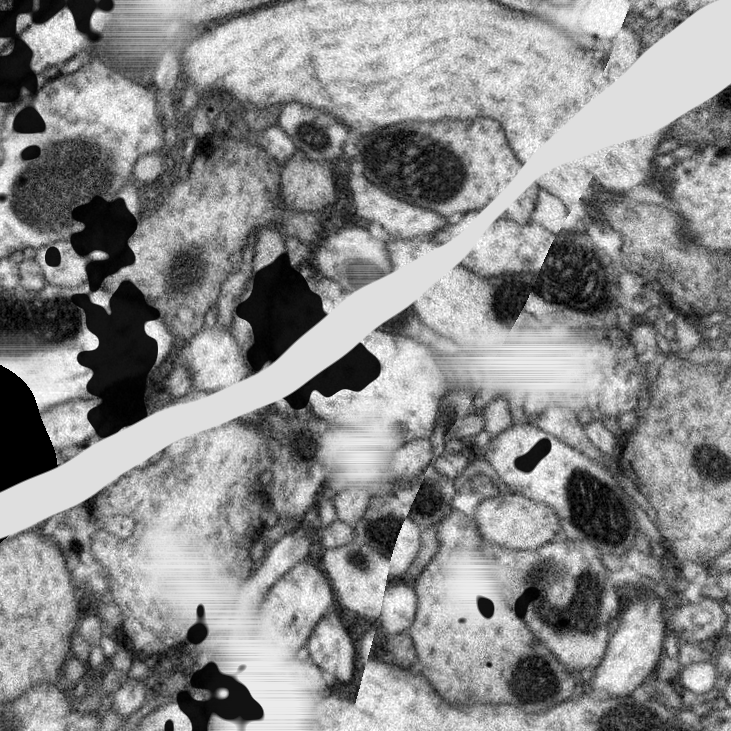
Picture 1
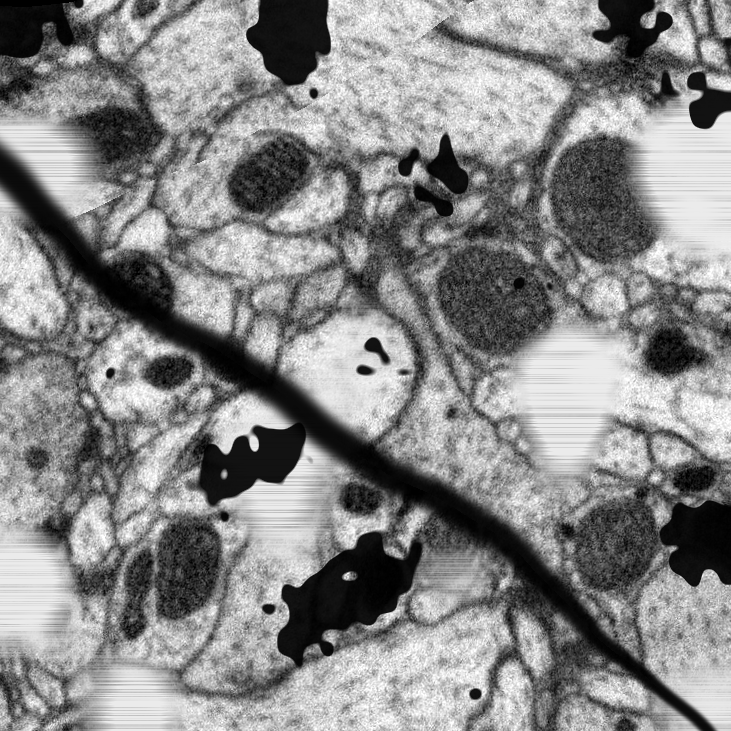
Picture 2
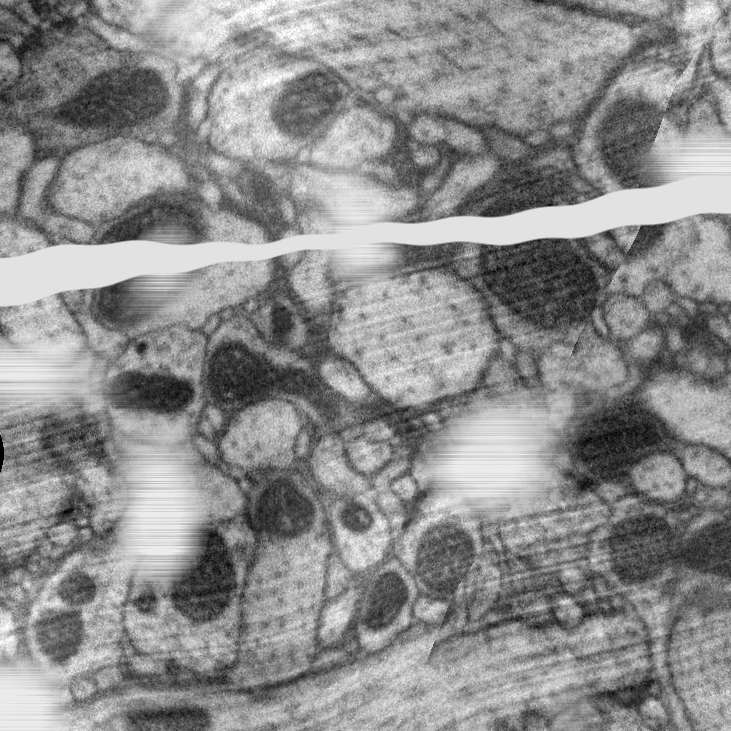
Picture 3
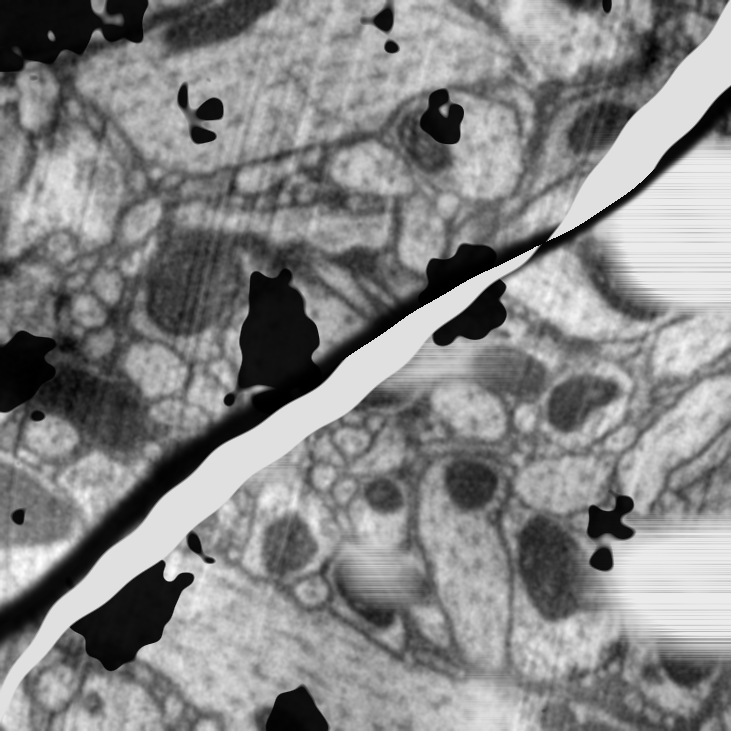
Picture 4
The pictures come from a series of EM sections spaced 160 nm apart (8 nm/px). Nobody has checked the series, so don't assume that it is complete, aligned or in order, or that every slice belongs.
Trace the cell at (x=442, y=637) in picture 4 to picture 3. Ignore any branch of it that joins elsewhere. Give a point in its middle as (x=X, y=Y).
(x=337, y=618)

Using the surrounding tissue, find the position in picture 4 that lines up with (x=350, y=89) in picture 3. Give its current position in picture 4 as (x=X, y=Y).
(x=383, y=130)

